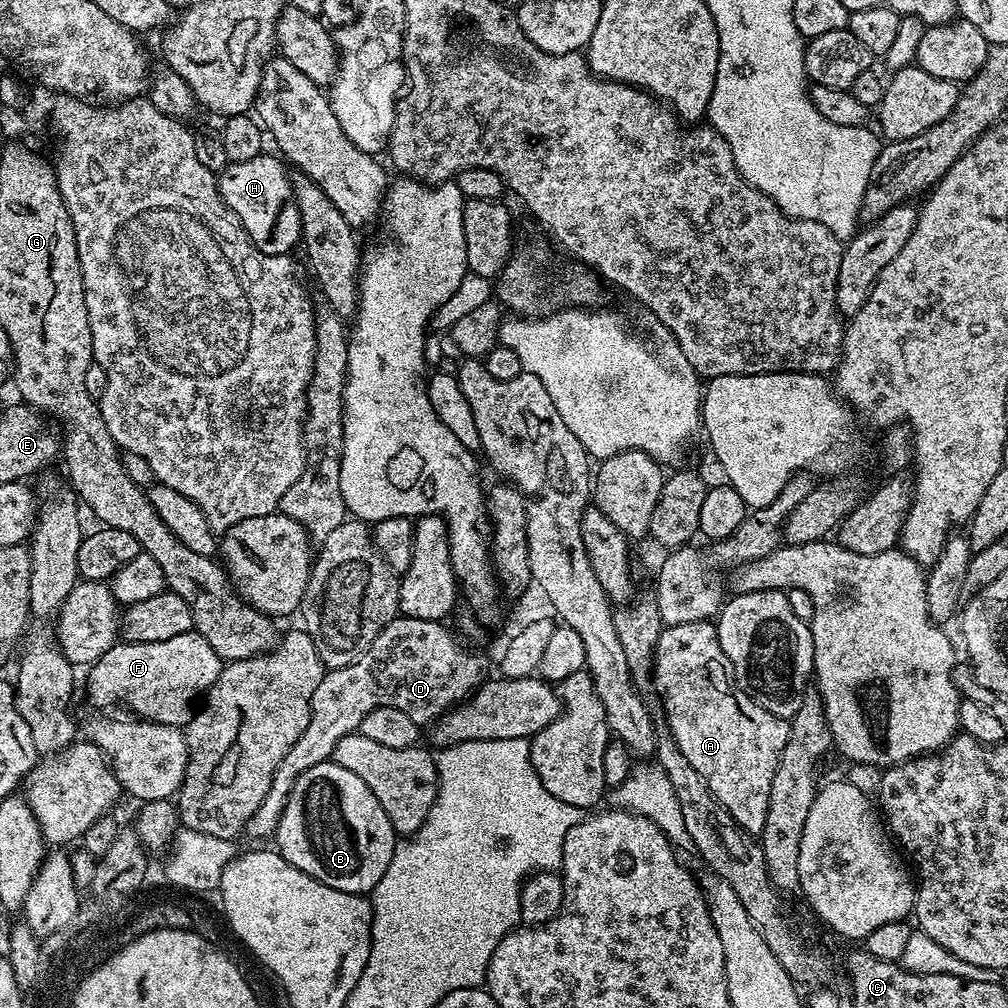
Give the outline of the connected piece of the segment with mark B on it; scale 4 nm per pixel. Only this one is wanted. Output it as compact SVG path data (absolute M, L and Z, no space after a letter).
M325 762L318 766L310 766L306 774L294 782L290 790L290 798L282 810L282 818L276 827L274 837L275 851L279 852L290 866L298 866L302 874L310 874L318 882L326 886L334 886L334 890L342 890L350 894L363 896L371 893L374 886L386 874L386 866L390 866L390 858L394 858L398 833L390 822L386 810L382 810L382 802L370 794L370 786L343 766Z

